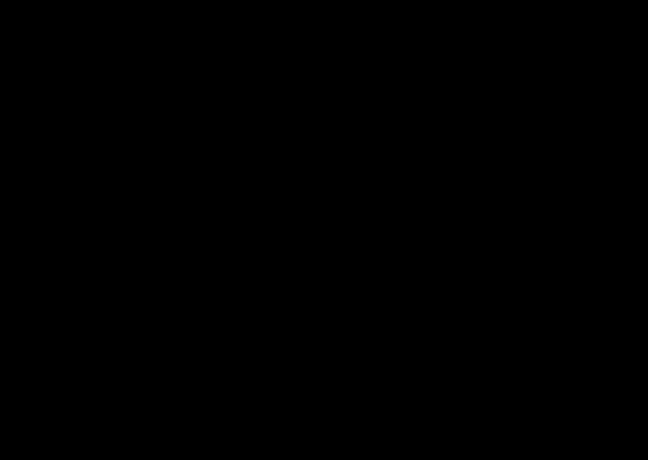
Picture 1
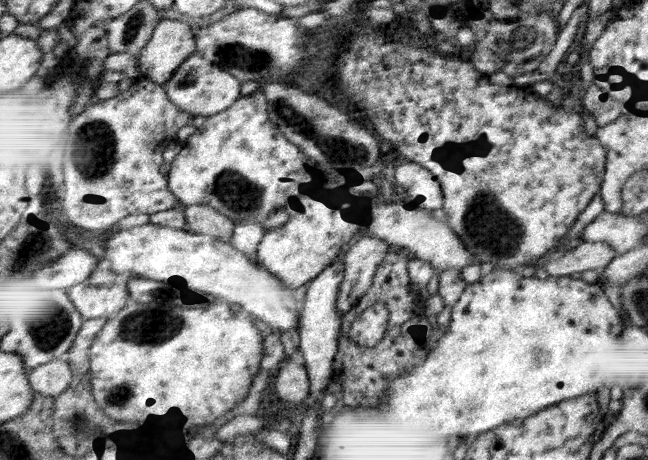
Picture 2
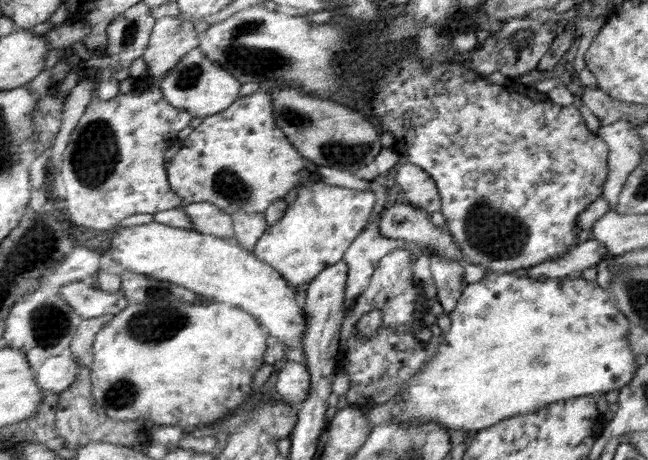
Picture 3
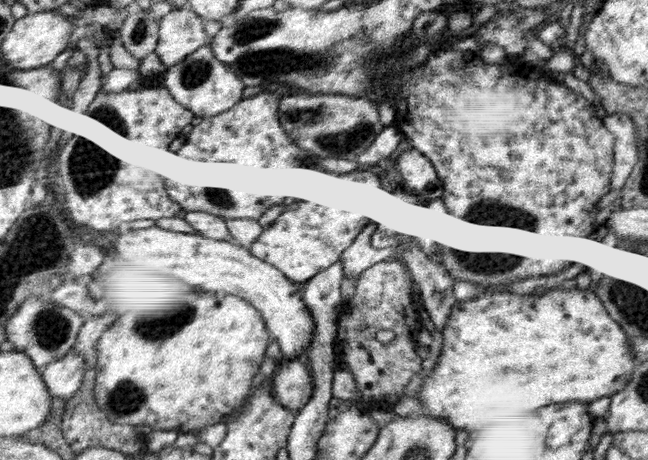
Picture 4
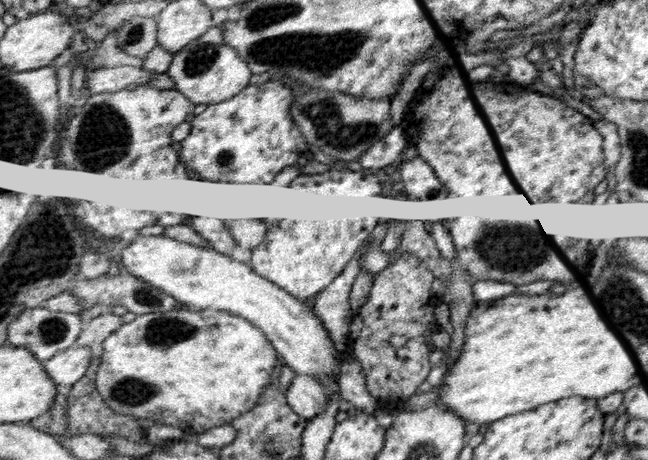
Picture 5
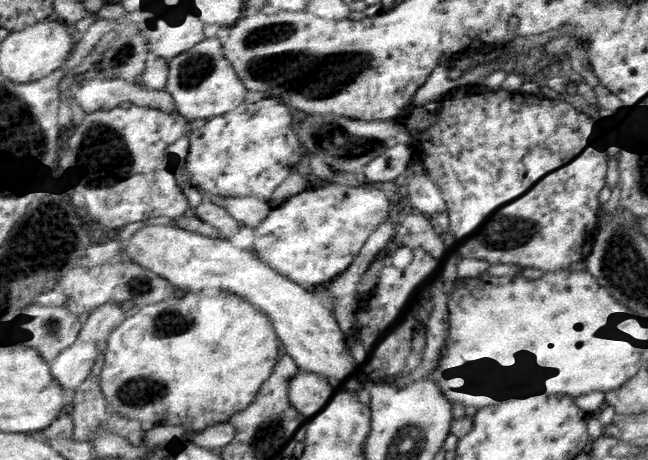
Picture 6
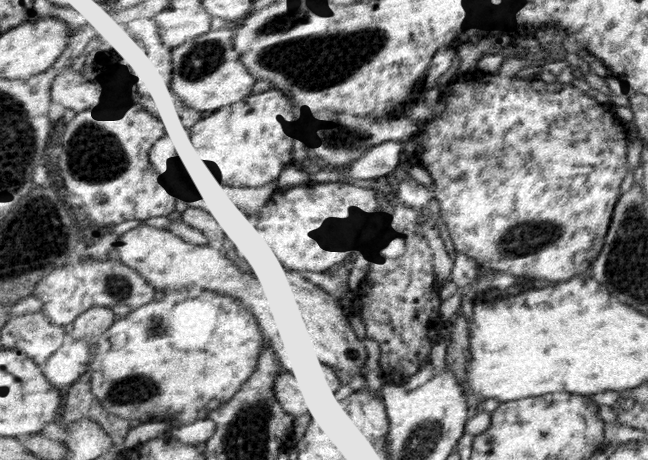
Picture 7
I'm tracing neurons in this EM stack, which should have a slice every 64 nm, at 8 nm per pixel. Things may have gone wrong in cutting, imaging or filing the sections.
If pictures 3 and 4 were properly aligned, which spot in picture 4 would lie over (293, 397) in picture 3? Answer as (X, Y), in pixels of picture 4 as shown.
(291, 401)

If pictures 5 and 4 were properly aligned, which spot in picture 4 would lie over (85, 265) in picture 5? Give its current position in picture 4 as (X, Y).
(80, 255)

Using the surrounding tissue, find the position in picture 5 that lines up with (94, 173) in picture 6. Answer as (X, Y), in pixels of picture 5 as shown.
(96, 151)

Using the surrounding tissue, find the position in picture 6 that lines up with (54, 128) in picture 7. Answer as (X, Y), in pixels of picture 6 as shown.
(66, 131)

